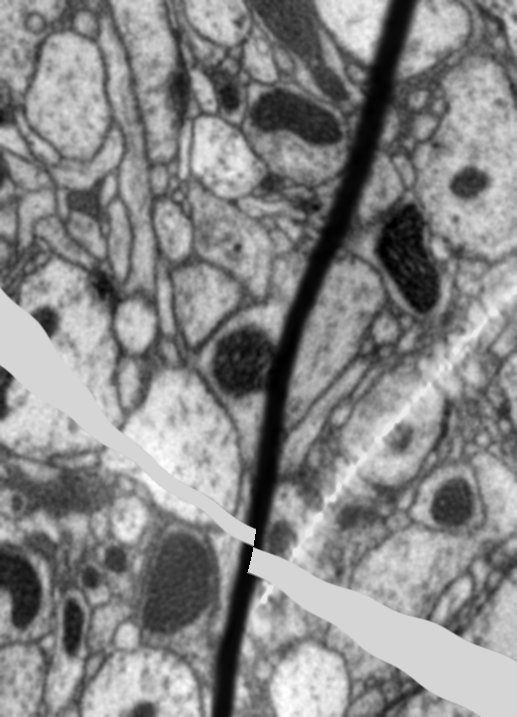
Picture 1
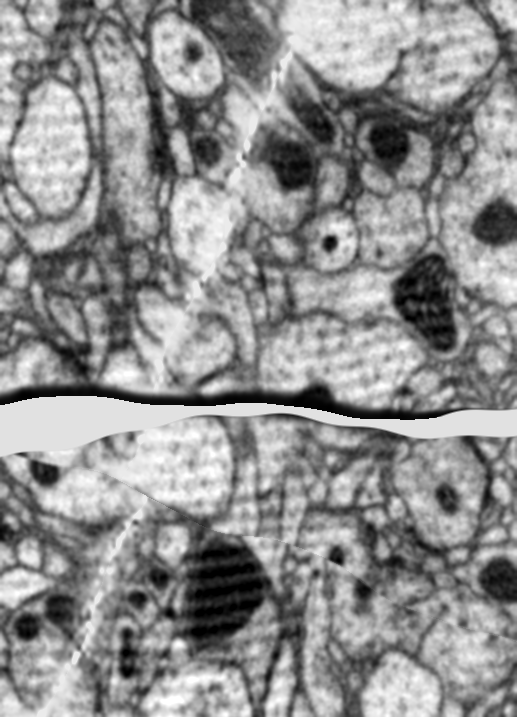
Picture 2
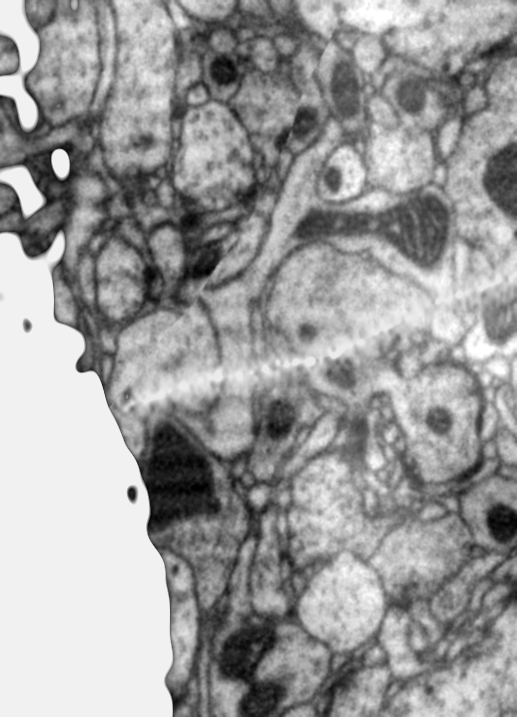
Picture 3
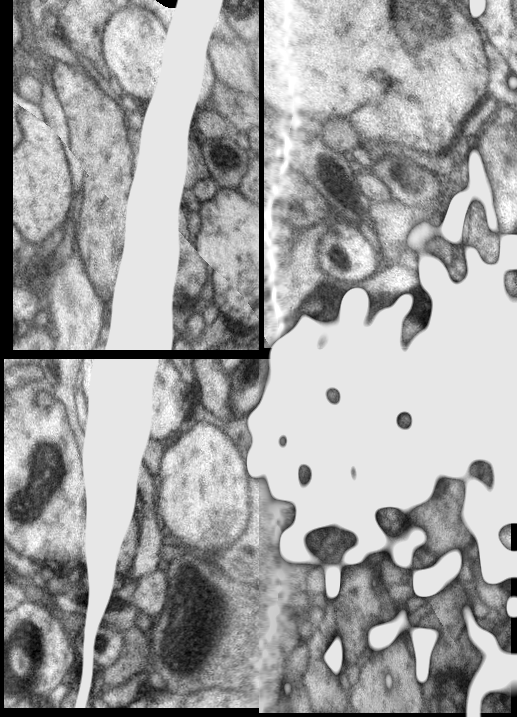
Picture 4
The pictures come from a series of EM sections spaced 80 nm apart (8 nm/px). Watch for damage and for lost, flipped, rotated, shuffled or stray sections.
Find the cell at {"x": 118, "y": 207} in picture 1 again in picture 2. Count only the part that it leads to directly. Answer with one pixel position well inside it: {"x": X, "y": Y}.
{"x": 97, "y": 318}

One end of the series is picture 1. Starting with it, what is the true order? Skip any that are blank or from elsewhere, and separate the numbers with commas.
1, 2, 3, 4

